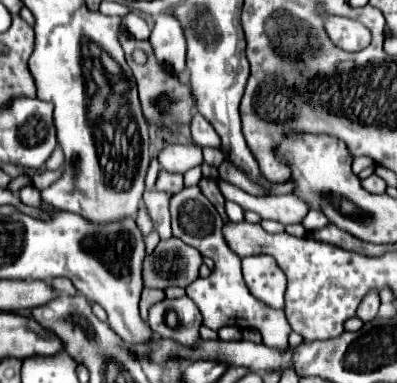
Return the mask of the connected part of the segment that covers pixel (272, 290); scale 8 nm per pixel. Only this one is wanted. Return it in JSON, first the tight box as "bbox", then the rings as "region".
{"bbox":[242,256,286,310],"region":[[[248,256],[242,258],[244,282],[254,298],[270,306],[272,310],[284,310],[286,276],[274,264],[270,256]]]}

